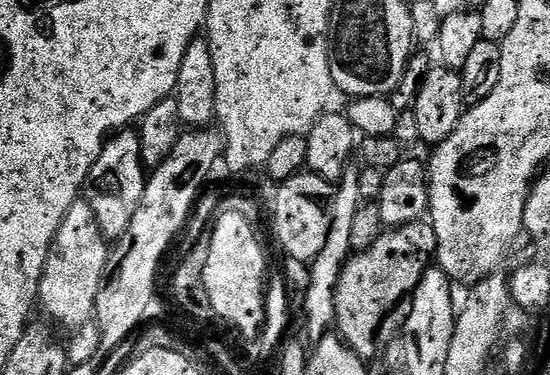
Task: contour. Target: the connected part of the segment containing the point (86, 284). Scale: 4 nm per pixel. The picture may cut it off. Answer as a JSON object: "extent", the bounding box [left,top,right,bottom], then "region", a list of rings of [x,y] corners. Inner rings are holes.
{"extent":[38,201,110,329],"region":[[[77,201],[56,230],[56,240],[52,242],[40,278],[38,303],[41,308],[44,306],[49,320],[57,319],[64,327],[79,329],[93,318],[109,254],[110,243],[96,220],[94,209],[88,201]]]}

